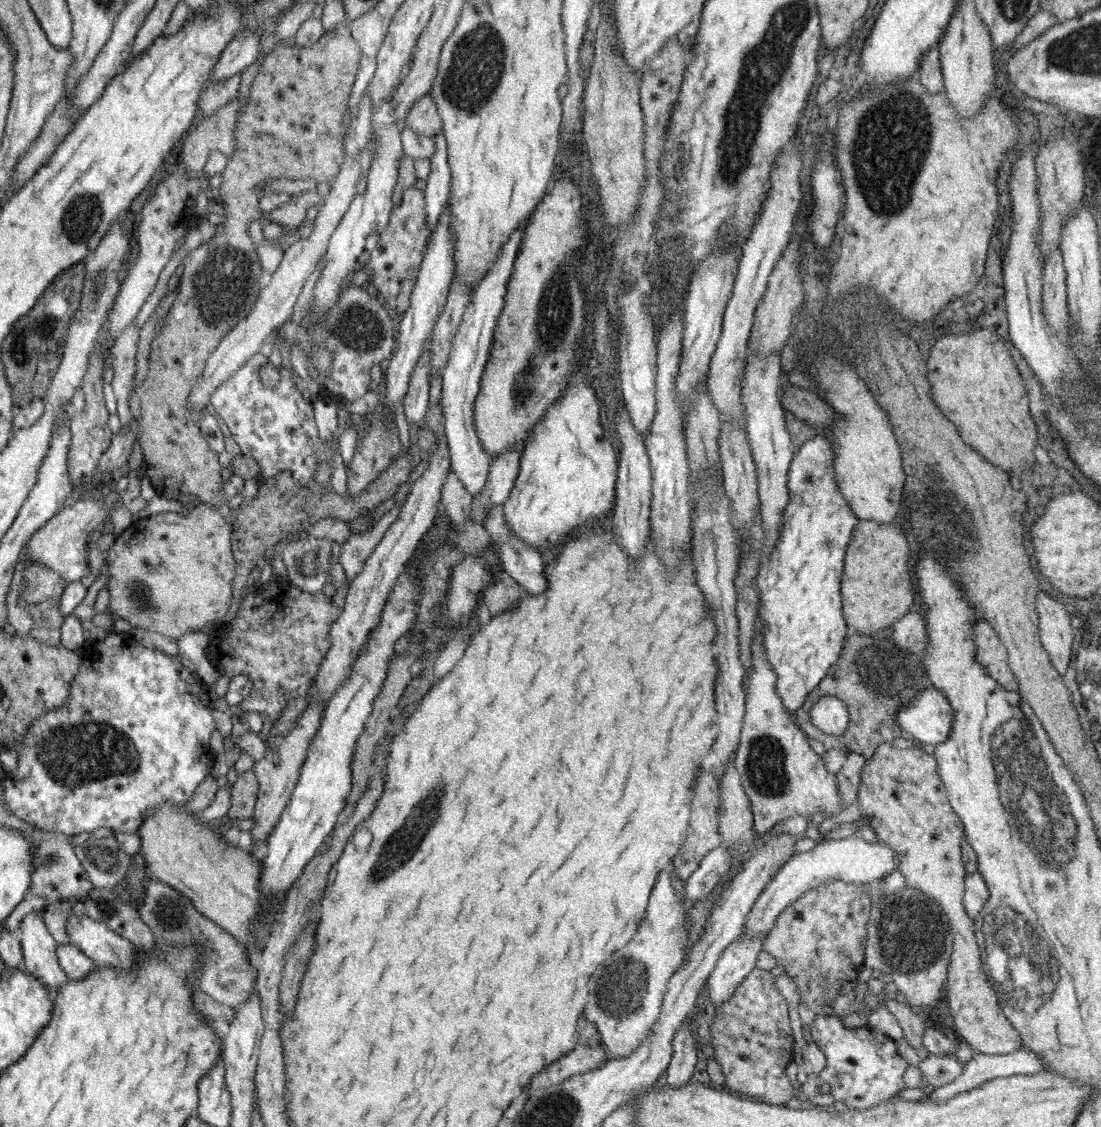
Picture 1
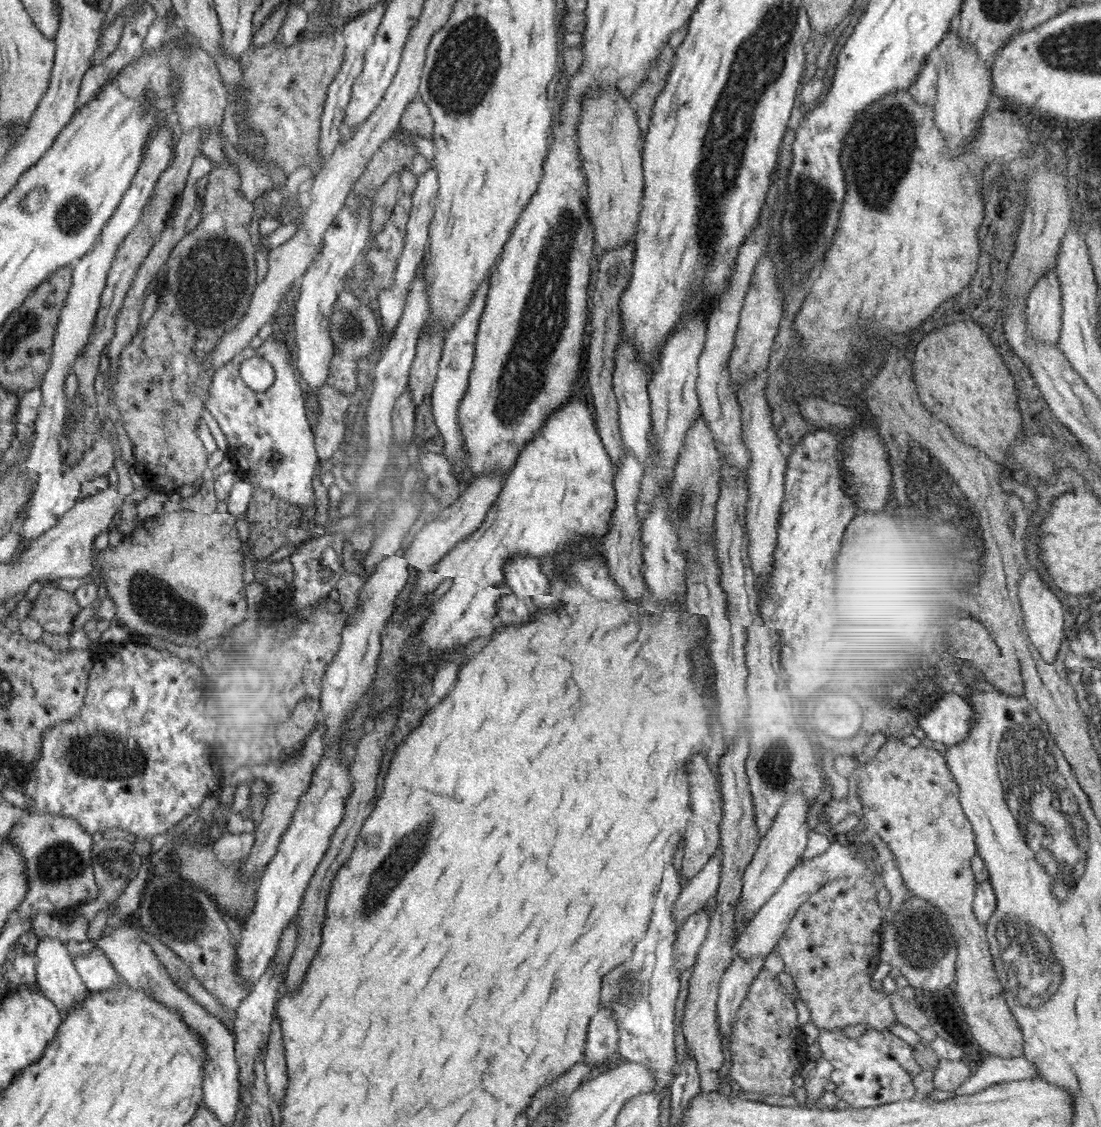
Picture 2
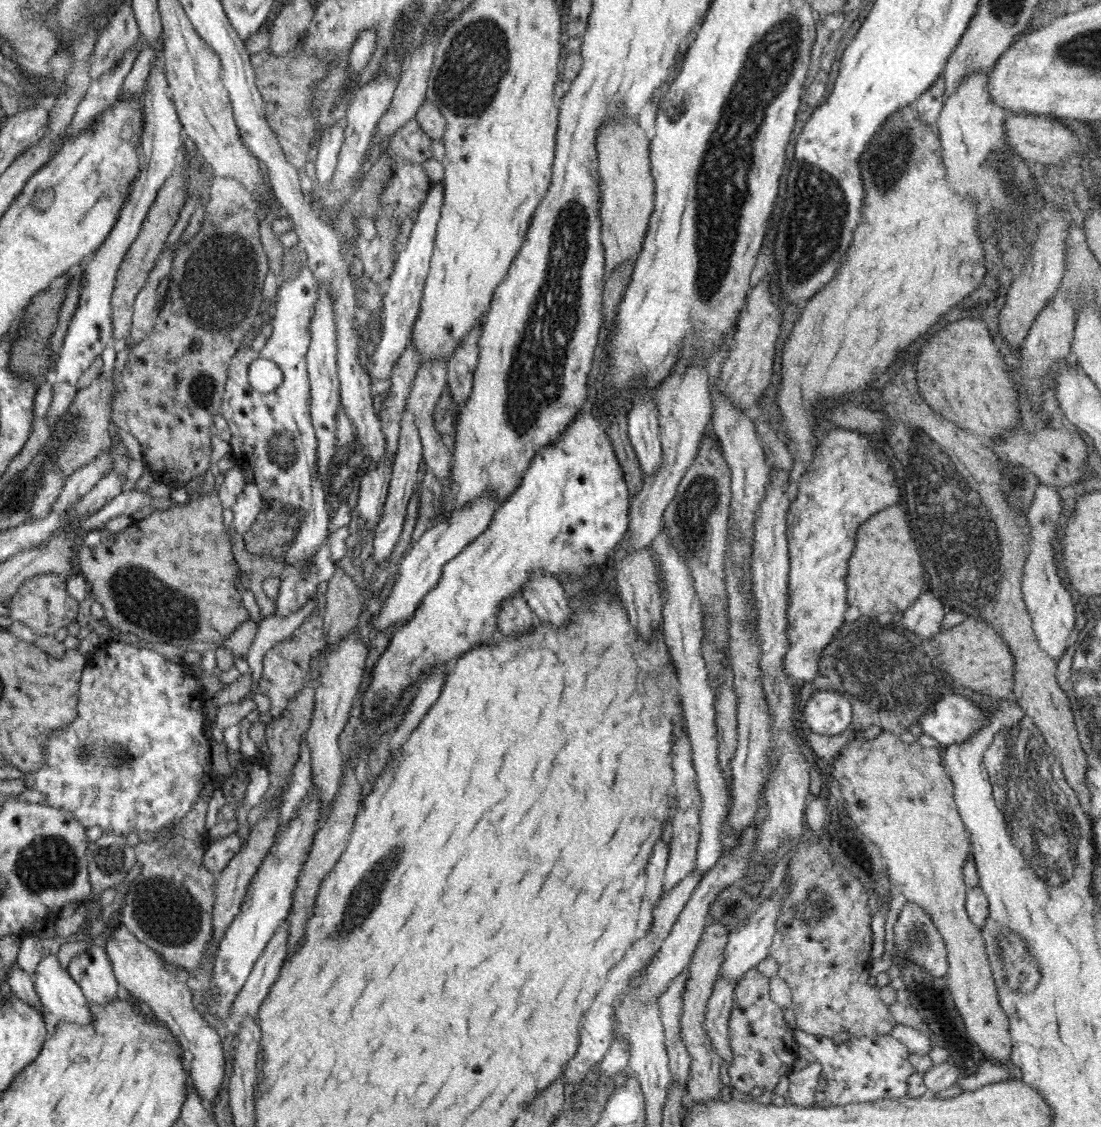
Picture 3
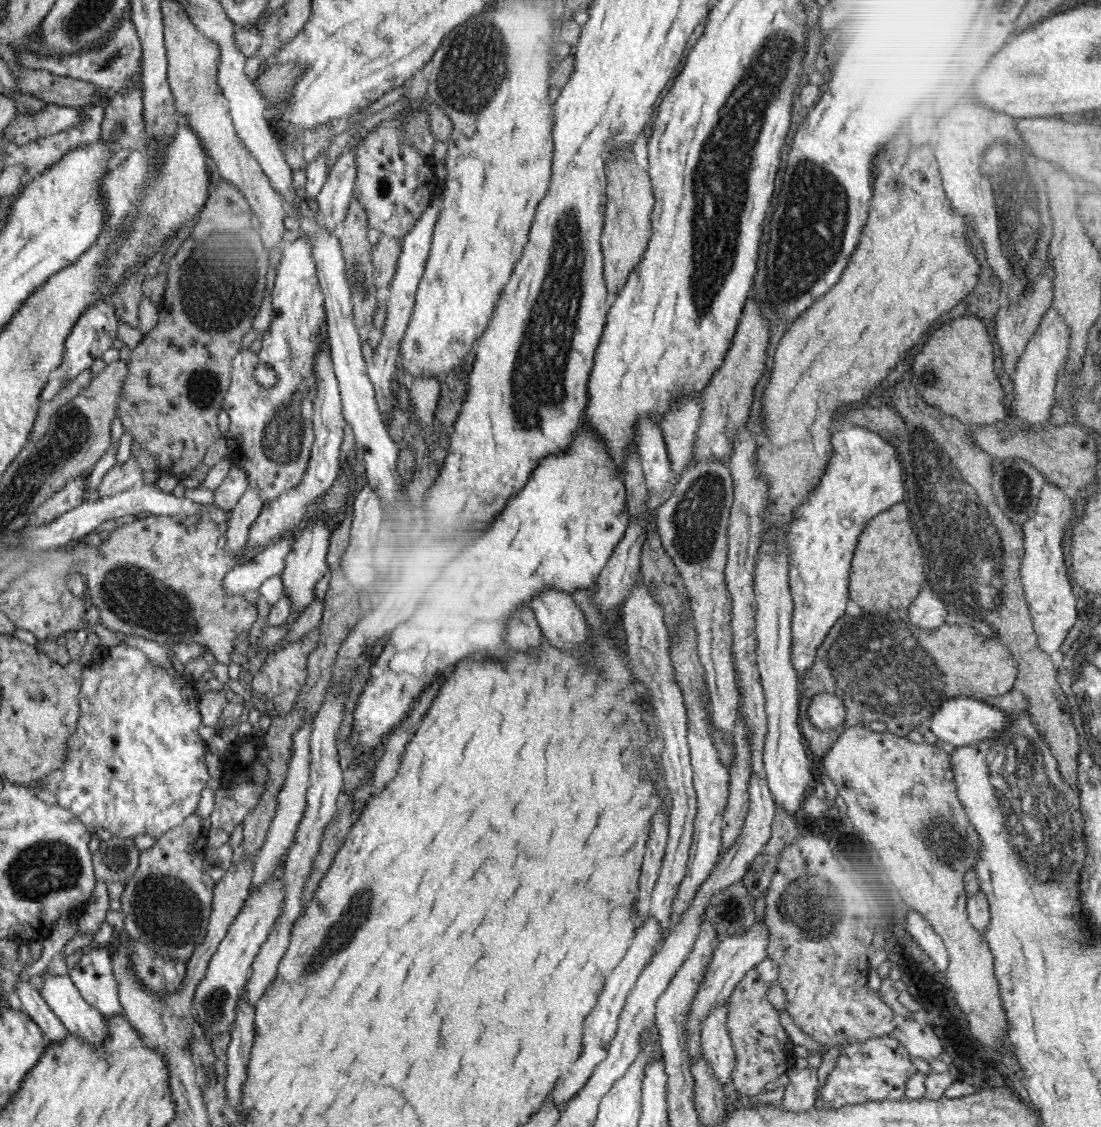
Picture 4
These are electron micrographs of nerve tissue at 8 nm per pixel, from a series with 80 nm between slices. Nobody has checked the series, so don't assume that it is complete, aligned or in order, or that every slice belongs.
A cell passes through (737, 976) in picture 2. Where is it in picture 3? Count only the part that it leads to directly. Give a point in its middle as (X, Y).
(719, 1004)

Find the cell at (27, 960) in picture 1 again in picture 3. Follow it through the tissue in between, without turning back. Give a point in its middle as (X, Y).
(58, 994)

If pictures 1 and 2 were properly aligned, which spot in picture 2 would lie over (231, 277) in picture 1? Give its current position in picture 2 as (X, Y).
(222, 275)

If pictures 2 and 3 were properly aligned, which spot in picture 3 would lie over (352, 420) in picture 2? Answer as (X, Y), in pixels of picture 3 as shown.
(361, 422)

